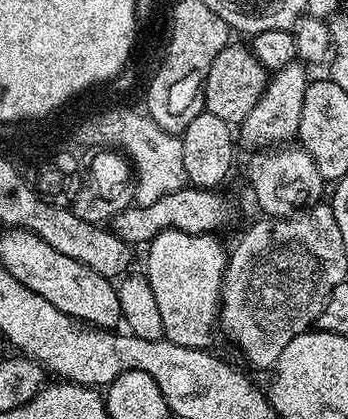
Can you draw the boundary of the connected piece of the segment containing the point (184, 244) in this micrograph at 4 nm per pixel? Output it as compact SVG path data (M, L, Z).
M165 230L148 244L145 278L161 312L164 338L174 344L205 349L219 321L227 253L216 236Z

